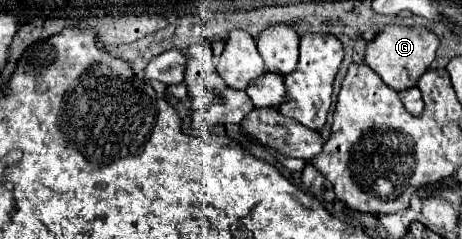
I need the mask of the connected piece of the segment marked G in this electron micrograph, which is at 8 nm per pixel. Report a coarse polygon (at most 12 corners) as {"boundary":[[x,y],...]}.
{"boundary":[[385,25],[365,63],[395,91],[435,59],[423,25]]}

